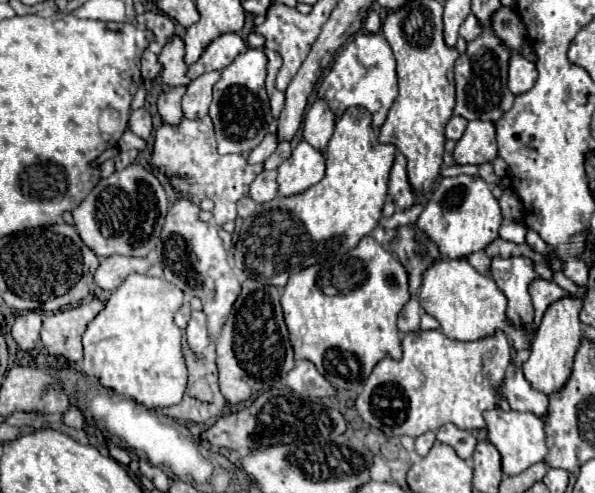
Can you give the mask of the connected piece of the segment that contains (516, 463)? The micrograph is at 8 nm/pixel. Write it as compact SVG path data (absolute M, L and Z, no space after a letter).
M500 407L484 411L486 419L486 431L490 443L500 451L502 455L502 471L506 475L520 475L524 469L528 469L534 463L540 463L546 459L546 433L544 433L544 421L536 417L534 413L522 413L522 411L504 411Z

